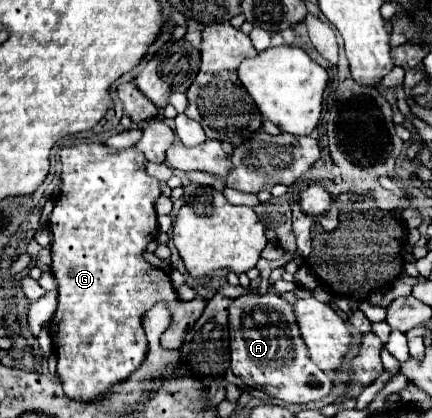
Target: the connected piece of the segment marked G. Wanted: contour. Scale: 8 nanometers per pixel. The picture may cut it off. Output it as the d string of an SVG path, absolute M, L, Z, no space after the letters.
M86 142L86 144L78 144L78 146L68 146L62 150L60 154L60 160L62 160L62 176L60 176L60 196L58 196L58 202L56 202L56 208L52 212L52 222L50 222L50 228L52 228L52 234L54 234L54 242L52 242L52 272L58 280L58 310L54 314L54 320L50 324L52 328L52 342L54 342L54 352L58 354L58 374L64 382L64 392L68 398L74 398L74 400L84 400L84 402L90 402L90 400L96 400L98 396L104 394L106 388L110 388L112 384L118 384L120 380L128 378L128 374L132 374L144 360L146 356L146 350L148 350L148 344L146 344L146 336L144 336L144 330L142 330L142 316L158 302L164 302L170 312L172 312L172 322L170 326L166 328L164 332L164 346L166 348L180 348L182 342L184 342L184 336L186 332L196 324L196 320L202 316L204 312L204 306L206 302L202 298L196 298L192 302L180 302L174 288L172 288L172 282L170 282L170 276L162 270L162 268L156 268L152 264L148 264L144 258L142 258L142 252L146 250L148 242L152 242L156 236L158 236L158 220L156 220L156 210L154 210L154 204L156 200L160 198L162 190L160 190L160 182L152 176L146 174L146 158L142 152L138 152L136 148L128 148L128 150L110 150L106 148L104 144L100 142Z

